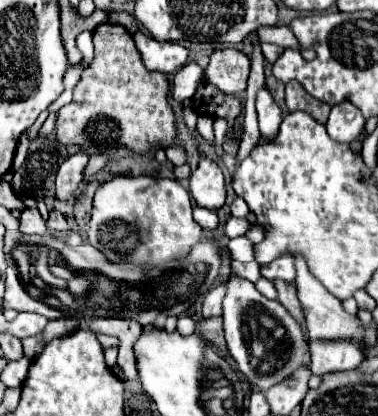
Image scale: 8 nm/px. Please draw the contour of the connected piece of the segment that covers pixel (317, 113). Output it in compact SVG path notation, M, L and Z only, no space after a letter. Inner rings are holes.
M290 81L286 85L286 101L288 101L288 111L296 111L296 109L306 111L306 113L310 113L322 125L328 119L328 111L322 111L324 109L322 101L314 99L304 89L300 89L300 83L296 83L296 81Z

